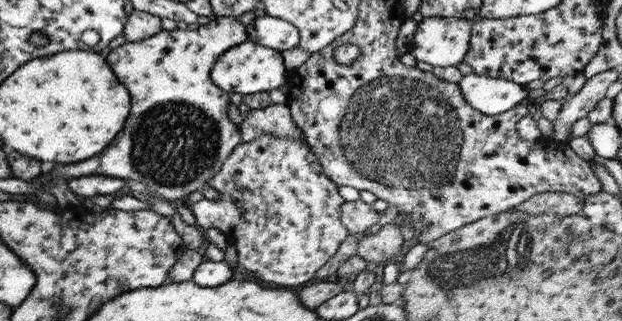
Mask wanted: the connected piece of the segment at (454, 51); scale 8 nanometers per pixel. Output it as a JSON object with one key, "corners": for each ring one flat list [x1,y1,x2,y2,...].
{"corners":[[422,18,412,35,409,53,432,67,456,66,468,51,470,23,463,19]]}

